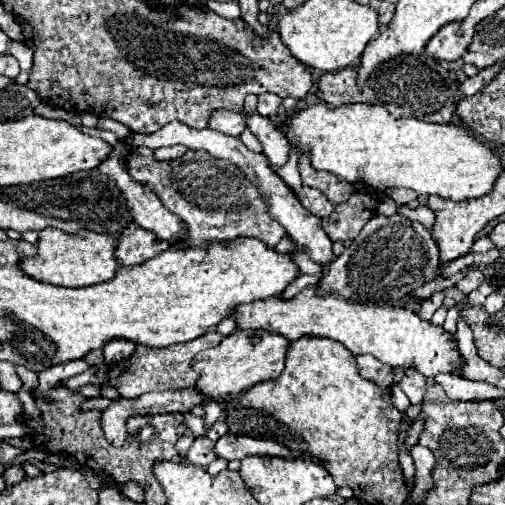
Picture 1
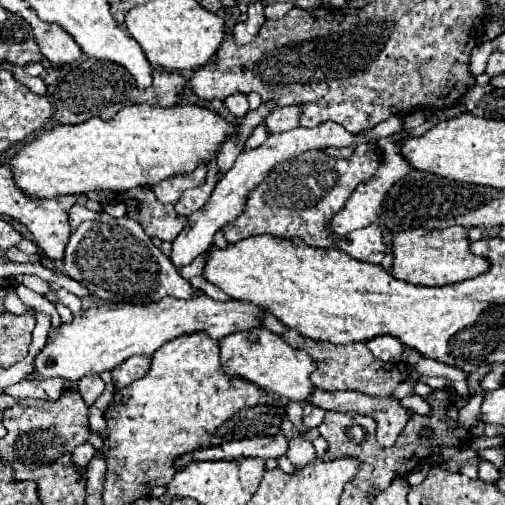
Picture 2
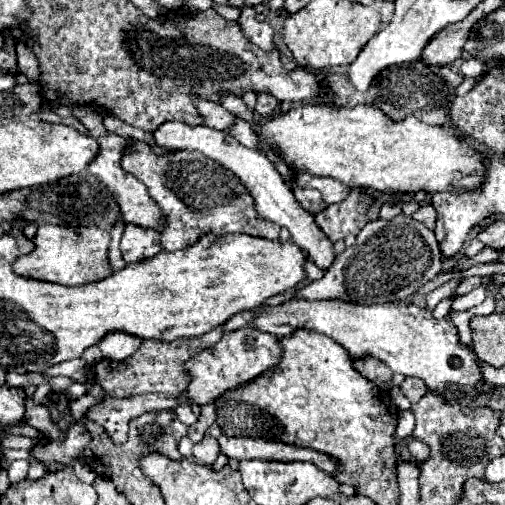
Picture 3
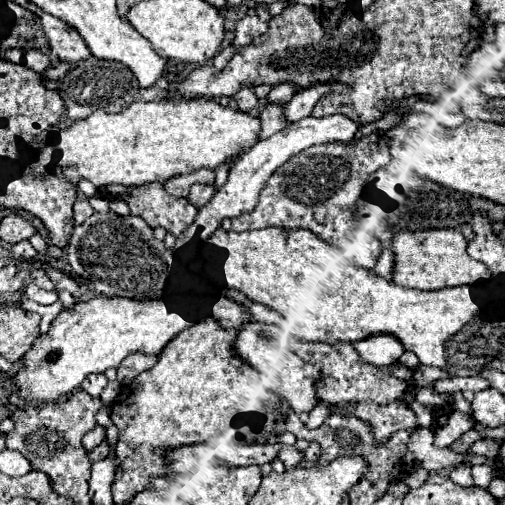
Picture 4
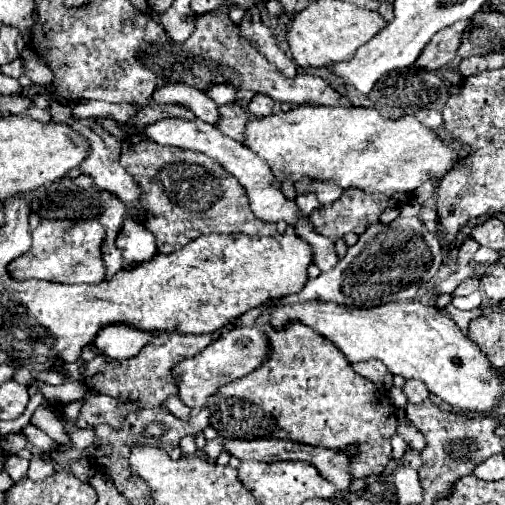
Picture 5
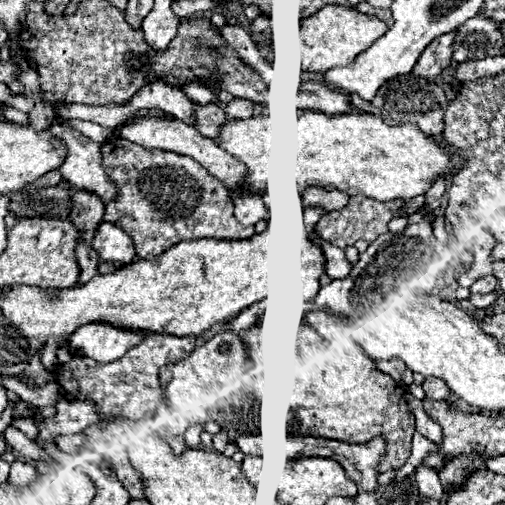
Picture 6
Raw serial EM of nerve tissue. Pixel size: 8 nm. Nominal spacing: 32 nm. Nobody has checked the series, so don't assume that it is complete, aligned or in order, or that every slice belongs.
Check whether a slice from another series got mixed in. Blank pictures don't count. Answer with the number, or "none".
none

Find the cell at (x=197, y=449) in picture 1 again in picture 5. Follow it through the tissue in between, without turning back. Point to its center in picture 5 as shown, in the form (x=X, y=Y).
(x=212, y=450)

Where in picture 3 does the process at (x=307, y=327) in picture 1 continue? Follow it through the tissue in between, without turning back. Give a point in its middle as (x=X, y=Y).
(x=411, y=342)

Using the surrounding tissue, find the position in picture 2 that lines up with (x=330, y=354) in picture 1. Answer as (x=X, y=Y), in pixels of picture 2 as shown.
(x=174, y=354)

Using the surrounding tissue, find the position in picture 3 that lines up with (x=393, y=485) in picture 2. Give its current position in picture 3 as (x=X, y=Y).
(x=111, y=485)

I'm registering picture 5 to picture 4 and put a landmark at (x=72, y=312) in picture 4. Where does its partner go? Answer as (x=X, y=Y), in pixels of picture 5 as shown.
(x=437, y=318)

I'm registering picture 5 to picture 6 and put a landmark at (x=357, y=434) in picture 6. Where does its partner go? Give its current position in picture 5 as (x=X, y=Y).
(x=331, y=437)

